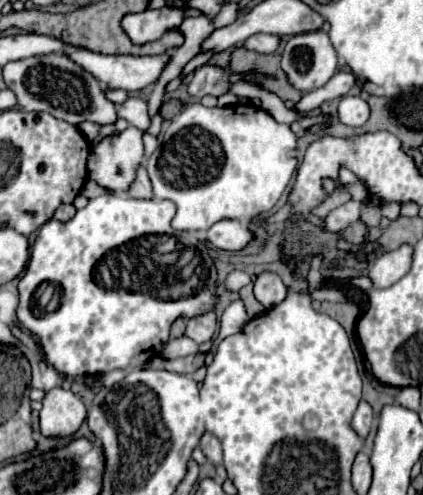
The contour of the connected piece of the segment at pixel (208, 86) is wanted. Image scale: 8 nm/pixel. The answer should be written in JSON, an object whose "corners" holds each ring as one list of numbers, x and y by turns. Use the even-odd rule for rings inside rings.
{"corners":[[200,66,192,80,188,82,188,92,192,96,206,96,206,94,212,94,212,96,222,96,226,92,230,92,232,88,232,82,228,80,228,72,220,66]]}

